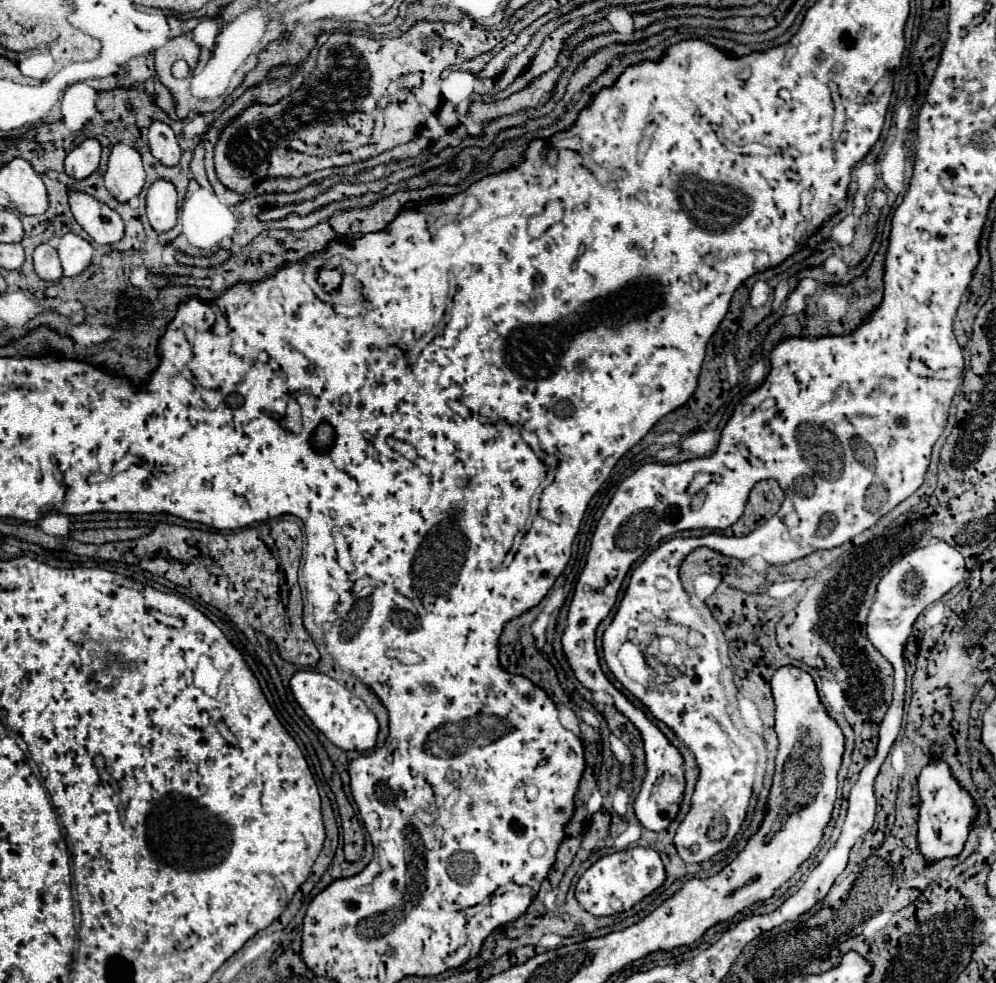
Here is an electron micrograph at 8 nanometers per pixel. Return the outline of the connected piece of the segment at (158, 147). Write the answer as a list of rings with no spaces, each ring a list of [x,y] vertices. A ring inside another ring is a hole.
[[[152,121],[148,129],[148,145],[156,159],[160,159],[164,165],[178,165],[180,161],[180,147],[178,139],[170,125],[162,121]]]

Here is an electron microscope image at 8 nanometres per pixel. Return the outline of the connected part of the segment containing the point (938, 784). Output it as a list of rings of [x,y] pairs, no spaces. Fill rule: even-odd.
[[[934,755],[918,777],[918,851],[928,865],[938,863],[944,857],[958,857],[968,841],[974,821],[978,817],[978,805],[972,795],[952,777],[950,765]]]

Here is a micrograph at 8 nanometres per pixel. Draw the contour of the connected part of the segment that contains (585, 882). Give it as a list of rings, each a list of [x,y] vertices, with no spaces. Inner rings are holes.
[[[632,847],[632,849],[610,853],[598,859],[580,877],[576,885],[576,899],[592,915],[598,915],[598,917],[614,915],[614,913],[632,909],[646,895],[654,893],[664,881],[666,881],[666,871],[658,853],[646,847]]]

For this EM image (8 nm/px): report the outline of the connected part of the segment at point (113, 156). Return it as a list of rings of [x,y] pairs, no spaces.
[[[116,143],[108,157],[108,169],[104,173],[106,189],[118,199],[128,201],[136,197],[144,187],[144,169],[140,153],[126,143]]]

